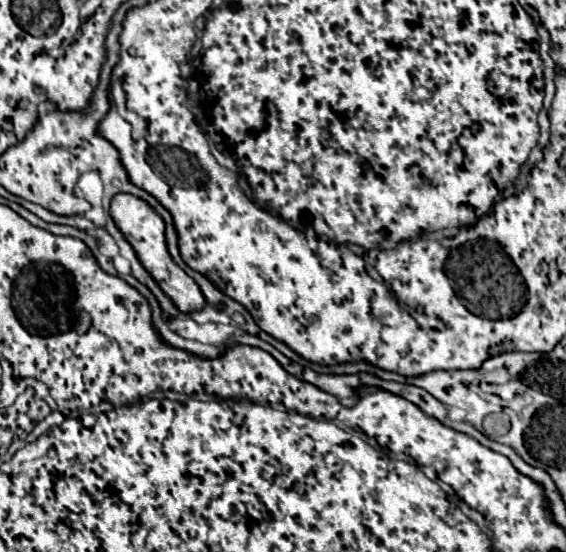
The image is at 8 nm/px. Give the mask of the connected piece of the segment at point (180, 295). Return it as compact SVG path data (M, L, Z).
M120 193L112 199L112 207L110 207L110 217L114 219L116 227L122 231L122 235L126 237L126 241L132 245L136 257L140 259L142 267L152 275L152 279L158 283L158 287L172 299L172 303L182 311L182 313L192 313L192 311L200 311L204 307L204 295L200 291L200 287L194 283L192 277L188 277L170 257L168 249L166 249L166 239L164 239L164 221L160 219L160 215L150 209L142 199L134 197L134 195L126 195Z

